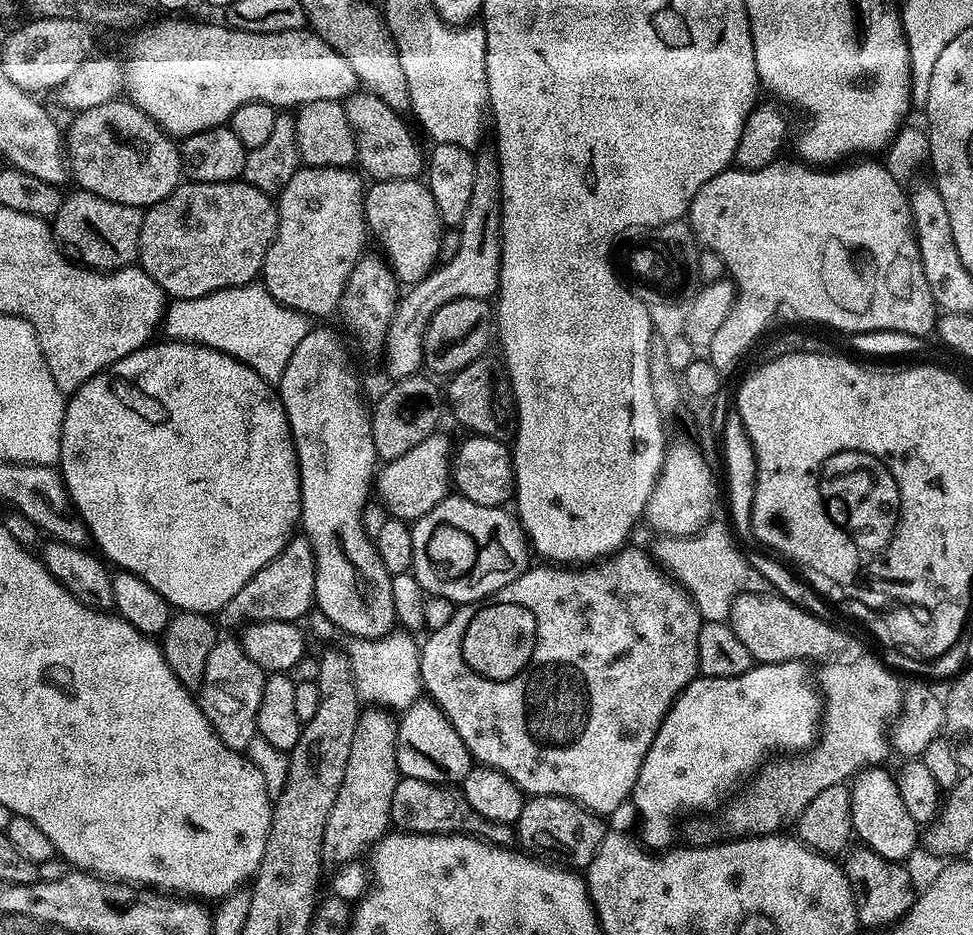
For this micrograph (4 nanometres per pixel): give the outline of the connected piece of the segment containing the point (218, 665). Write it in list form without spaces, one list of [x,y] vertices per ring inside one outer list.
[[[217,639],[210,658],[206,658],[206,670],[198,689],[200,709],[214,726],[214,730],[226,742],[226,746],[237,750],[247,749],[249,742],[258,734],[256,719],[258,706],[262,706],[262,690],[266,673],[242,650],[239,641]]]

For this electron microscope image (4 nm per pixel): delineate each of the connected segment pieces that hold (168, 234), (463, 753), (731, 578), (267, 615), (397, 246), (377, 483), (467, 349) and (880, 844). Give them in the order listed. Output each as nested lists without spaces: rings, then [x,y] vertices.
[[[243,178],[226,182],[181,182],[166,199],[144,212],[138,264],[158,282],[165,297],[202,298],[223,288],[253,283],[263,273],[266,250],[270,250],[277,226],[273,197],[250,186]]]
[[[431,698],[415,700],[409,708],[403,709],[396,725],[396,757],[401,776],[422,778],[422,782],[434,782],[435,784],[459,785],[464,781],[469,770],[474,767],[468,747],[462,742],[462,738],[458,738],[458,730],[454,730],[450,718],[446,718],[444,711]]]
[[[709,523],[694,536],[661,539],[662,542],[657,546],[656,552],[654,551],[654,556],[692,597],[696,609],[705,621],[724,622],[729,619],[732,600],[745,587],[744,579],[750,575],[750,567],[745,553],[742,554],[736,549],[729,525],[716,523]]]
[[[293,538],[273,560],[224,608],[222,619],[228,624],[243,625],[253,620],[286,620],[289,622],[300,622],[313,611],[316,598],[316,567],[312,564],[312,554],[307,539]]]
[[[416,178],[382,180],[373,183],[364,194],[364,217],[368,220],[369,233],[378,243],[384,244],[385,250],[388,251],[386,259],[401,285],[411,286],[419,280],[425,280],[437,267],[440,260],[439,246],[444,237],[446,225],[440,219],[438,206],[434,206],[434,194],[430,194],[427,183]]]
[[[441,434],[427,436],[414,450],[406,450],[402,458],[387,461],[374,480],[374,492],[389,517],[415,522],[434,510],[450,492],[450,461],[454,444]]]
[[[458,298],[442,306],[442,310],[438,310],[438,314],[430,318],[424,335],[424,368],[429,373],[437,372],[437,374],[432,373],[437,377],[451,377],[487,353],[484,351],[488,348],[488,339],[491,336],[493,339],[493,305],[482,298]]]
[[[865,766],[852,777],[852,830],[855,839],[863,847],[874,850],[874,854],[904,862],[915,850],[916,844],[918,848],[918,825],[914,818],[910,818],[902,802],[902,794],[898,794],[895,775],[886,769],[884,766]]]

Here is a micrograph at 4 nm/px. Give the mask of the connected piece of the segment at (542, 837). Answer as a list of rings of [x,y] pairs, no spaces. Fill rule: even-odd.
[[[533,796],[525,799],[522,814],[514,827],[519,843],[525,844],[525,849],[544,854],[540,852],[546,851],[548,844],[553,844],[569,860],[567,863],[573,869],[584,870],[594,858],[606,831],[606,825],[600,820],[603,819],[597,813],[588,811],[575,800],[568,800],[564,796]]]

